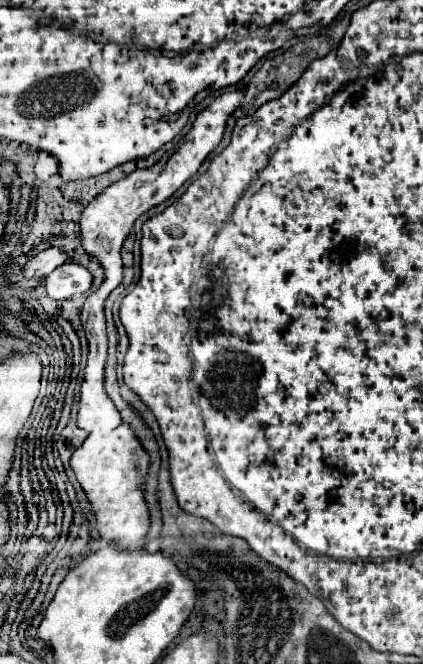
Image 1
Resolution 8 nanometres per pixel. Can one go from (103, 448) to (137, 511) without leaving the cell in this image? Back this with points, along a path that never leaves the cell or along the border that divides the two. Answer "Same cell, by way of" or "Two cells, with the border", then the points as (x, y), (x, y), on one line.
Same cell, by way of (113, 482)

